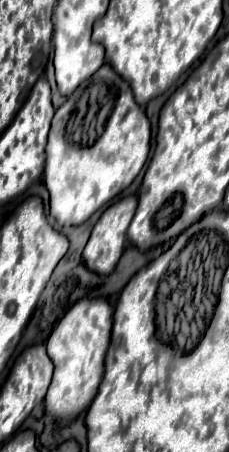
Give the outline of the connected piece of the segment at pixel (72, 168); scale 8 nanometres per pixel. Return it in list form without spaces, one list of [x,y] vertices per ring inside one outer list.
[[[110,65],[98,71],[56,111],[48,135],[44,185],[50,193],[50,215],[60,225],[88,221],[138,177],[150,153],[150,121],[136,105],[130,85],[120,81]]]

